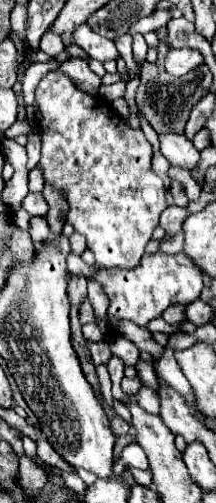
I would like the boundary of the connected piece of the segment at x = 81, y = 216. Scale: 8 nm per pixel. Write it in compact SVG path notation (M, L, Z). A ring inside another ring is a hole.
M50 71L42 77L36 87L36 105L42 115L38 121L42 139L42 157L38 167L44 181L66 197L70 207L68 223L76 233L86 237L88 249L94 253L98 267L134 269L144 255L144 247L150 241L152 231L158 227L160 213L168 207L164 181L150 167L152 145L140 129L132 129L128 121L120 119L104 97L94 97L80 91L60 71Z

